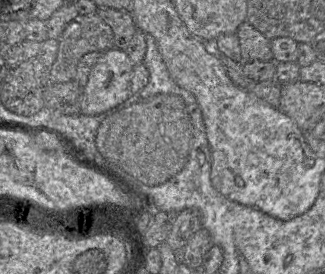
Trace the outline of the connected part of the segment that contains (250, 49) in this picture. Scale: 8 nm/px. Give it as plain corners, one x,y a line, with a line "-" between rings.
247,20
237,29
243,62
259,60
274,61
271,40
255,29

